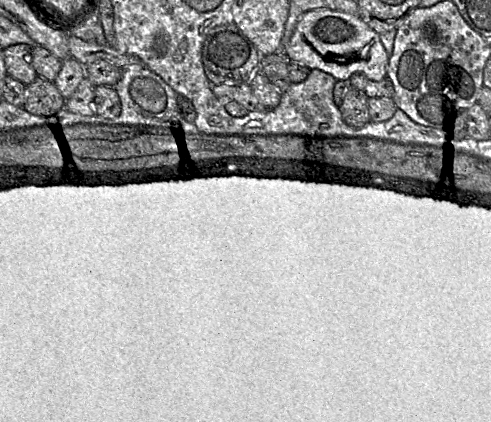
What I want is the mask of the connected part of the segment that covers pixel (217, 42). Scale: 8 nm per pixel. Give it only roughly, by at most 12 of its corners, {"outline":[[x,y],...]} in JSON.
{"outline":[[234,22],[202,47],[212,86],[249,83],[260,52]]}

